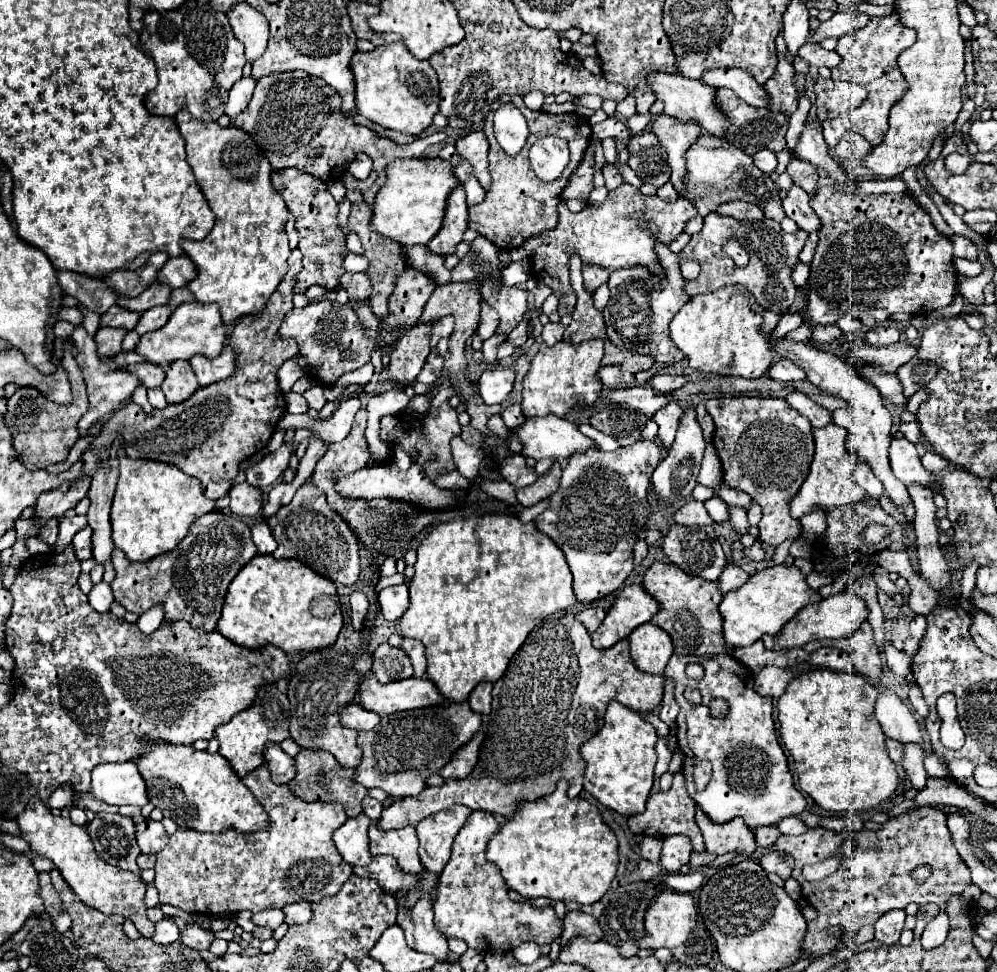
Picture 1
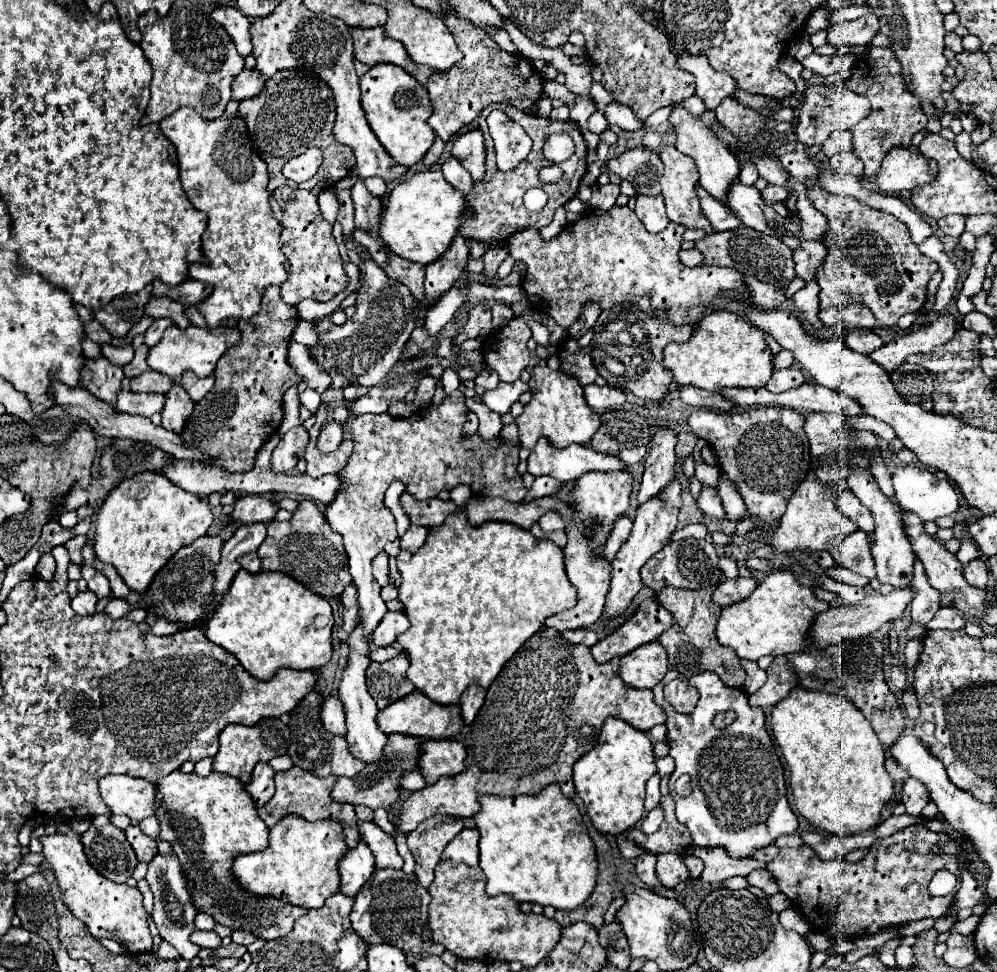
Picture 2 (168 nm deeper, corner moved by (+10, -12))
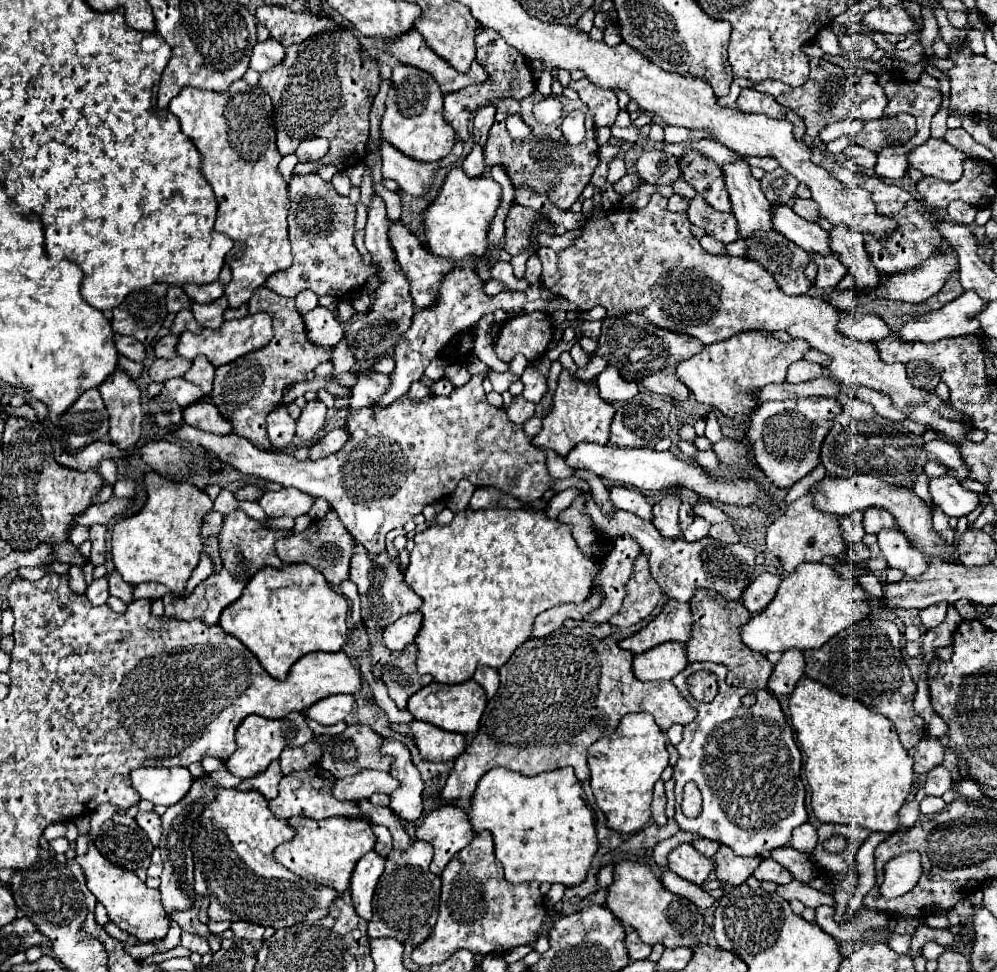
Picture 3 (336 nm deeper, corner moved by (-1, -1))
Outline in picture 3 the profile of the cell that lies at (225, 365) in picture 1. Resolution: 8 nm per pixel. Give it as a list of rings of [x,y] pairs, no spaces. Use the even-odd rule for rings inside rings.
[[[197,357],[193,361],[193,367],[185,373],[185,379],[191,381],[193,385],[197,385],[205,395],[211,395],[213,375],[215,375],[215,367],[205,357]]]

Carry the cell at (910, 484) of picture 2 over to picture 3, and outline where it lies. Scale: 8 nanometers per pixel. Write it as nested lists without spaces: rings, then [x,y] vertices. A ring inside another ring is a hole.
[[[951,475],[933,477],[929,481],[929,493],[933,499],[933,507],[941,509],[949,517],[965,517],[979,505],[979,495],[963,489]]]

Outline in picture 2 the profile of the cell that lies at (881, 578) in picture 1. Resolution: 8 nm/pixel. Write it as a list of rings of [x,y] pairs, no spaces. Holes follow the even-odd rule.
[[[860,530],[846,536],[846,540],[838,548],[830,550],[830,555],[835,563],[840,564],[842,568],[848,568],[852,572],[870,578],[870,580],[876,576],[870,548],[868,548],[868,536]]]

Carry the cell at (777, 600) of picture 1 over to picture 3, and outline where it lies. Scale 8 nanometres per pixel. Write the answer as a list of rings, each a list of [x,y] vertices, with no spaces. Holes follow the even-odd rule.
[[[801,563],[789,577],[781,579],[777,597],[773,597],[765,611],[753,613],[741,627],[741,637],[749,649],[759,653],[783,653],[791,647],[801,651],[815,649],[857,619],[863,619],[871,611],[871,605],[867,605],[865,599],[867,593],[857,579],[843,579],[823,563]]]

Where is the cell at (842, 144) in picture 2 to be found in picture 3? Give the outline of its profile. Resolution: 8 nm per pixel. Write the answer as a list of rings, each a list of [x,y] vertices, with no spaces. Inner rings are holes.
[[[899,113],[893,117],[881,117],[877,121],[869,121],[869,129],[863,127],[863,131],[857,133],[853,139],[857,145],[877,153],[885,145],[899,145],[909,141],[913,133],[915,133],[915,119],[907,113]]]

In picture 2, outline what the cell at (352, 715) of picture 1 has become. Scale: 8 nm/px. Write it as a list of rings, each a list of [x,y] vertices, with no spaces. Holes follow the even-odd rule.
[[[328,696],[324,700],[320,718],[322,718],[322,724],[324,724],[324,728],[328,732],[332,732],[332,734],[346,734],[346,724],[344,724],[346,716],[344,716],[344,708],[342,708],[338,698]]]

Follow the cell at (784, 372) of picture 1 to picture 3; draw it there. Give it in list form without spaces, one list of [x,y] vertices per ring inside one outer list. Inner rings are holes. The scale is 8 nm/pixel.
[[[795,361],[789,371],[787,371],[787,381],[789,383],[801,383],[801,381],[813,381],[817,377],[821,377],[823,373],[823,367],[817,365],[817,363],[811,363],[811,361]]]

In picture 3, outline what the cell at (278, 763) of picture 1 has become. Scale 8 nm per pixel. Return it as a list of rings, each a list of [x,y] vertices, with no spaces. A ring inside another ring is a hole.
[[[273,761],[273,763],[265,769],[265,773],[259,773],[257,777],[245,779],[237,789],[243,789],[243,791],[247,791],[247,789],[257,789],[257,791],[263,793],[267,799],[275,799],[277,793],[279,793],[279,791],[277,791],[277,785],[279,785],[281,777],[283,777],[283,773],[281,773],[281,769],[279,769],[279,761]]]

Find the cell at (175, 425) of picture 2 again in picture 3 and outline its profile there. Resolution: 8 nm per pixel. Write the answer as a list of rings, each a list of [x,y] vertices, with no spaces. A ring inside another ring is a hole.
[[[207,397],[205,401],[197,401],[197,405],[183,407],[183,421],[207,433],[215,433],[215,435],[231,433],[231,423],[219,415],[217,407]]]

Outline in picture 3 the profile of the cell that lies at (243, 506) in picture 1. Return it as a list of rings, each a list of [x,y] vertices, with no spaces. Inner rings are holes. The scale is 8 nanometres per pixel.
[[[287,487],[281,491],[265,491],[257,503],[267,517],[297,517],[311,509],[313,497],[301,493],[295,487]]]

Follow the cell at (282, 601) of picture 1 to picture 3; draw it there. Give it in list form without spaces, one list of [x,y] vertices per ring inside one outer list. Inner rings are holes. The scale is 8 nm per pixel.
[[[309,565],[259,569],[241,597],[223,609],[219,625],[237,637],[259,659],[263,669],[285,679],[291,665],[313,651],[341,651],[347,643],[347,599]]]

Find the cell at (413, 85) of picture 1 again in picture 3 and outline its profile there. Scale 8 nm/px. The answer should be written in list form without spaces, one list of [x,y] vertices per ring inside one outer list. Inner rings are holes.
[[[413,65],[393,67],[391,89],[385,101],[385,113],[381,117],[381,135],[385,137],[385,141],[389,141],[405,155],[425,163],[439,161],[451,151],[455,143],[455,133],[443,119],[443,93],[439,91],[437,81],[433,81],[429,73]],[[401,99],[403,99],[403,109],[399,105]]]

